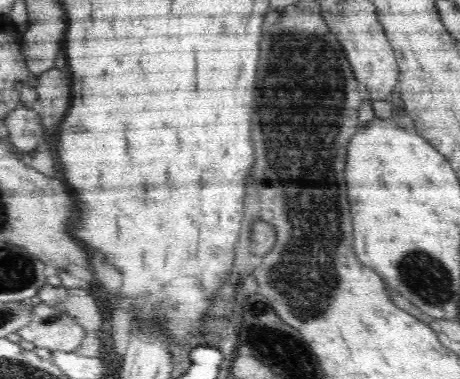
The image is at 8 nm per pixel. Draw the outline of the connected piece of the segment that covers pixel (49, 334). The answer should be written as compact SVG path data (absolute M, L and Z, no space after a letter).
M37 301L31 320L17 333L36 348L46 348L51 352L75 352L88 334L66 311L42 301Z

